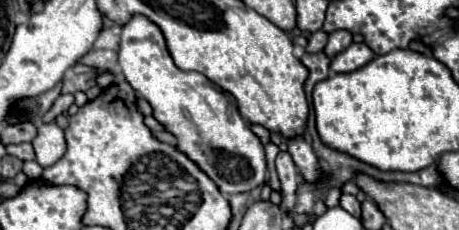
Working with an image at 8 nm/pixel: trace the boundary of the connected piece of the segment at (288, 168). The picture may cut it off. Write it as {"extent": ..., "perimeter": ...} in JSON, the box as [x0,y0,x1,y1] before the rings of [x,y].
{"extent":[275,152,299,212],"perimeter":[[[287,152],[277,154],[275,166],[277,166],[279,180],[281,180],[281,190],[283,190],[281,210],[287,212],[295,204],[295,190],[297,190],[297,184],[299,184],[299,172],[297,172],[295,162],[291,162],[291,154],[287,154]]]}

